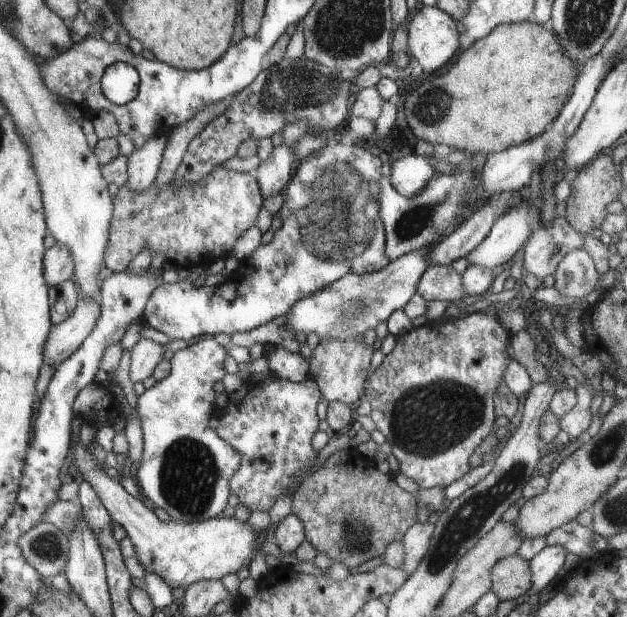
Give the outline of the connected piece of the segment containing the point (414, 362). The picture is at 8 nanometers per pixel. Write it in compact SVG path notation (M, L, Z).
M473 308L461 318L427 321L396 339L394 349L367 379L365 395L372 407L370 416L376 429L391 444L391 455L398 464L396 471L414 479L420 488L427 489L433 486L446 488L471 470L469 455L493 431L493 397L499 379L504 377L510 363L507 361L507 343L507 329L501 329L501 323L493 316Z

